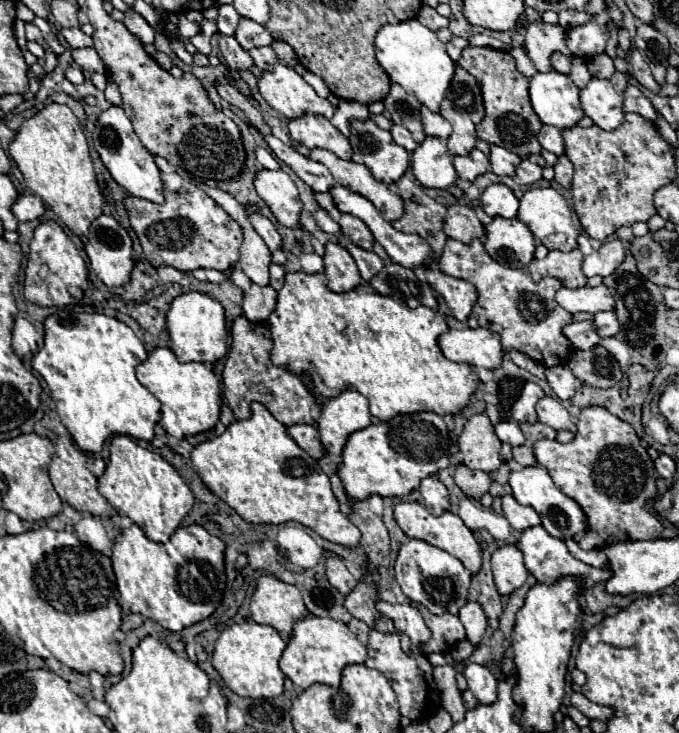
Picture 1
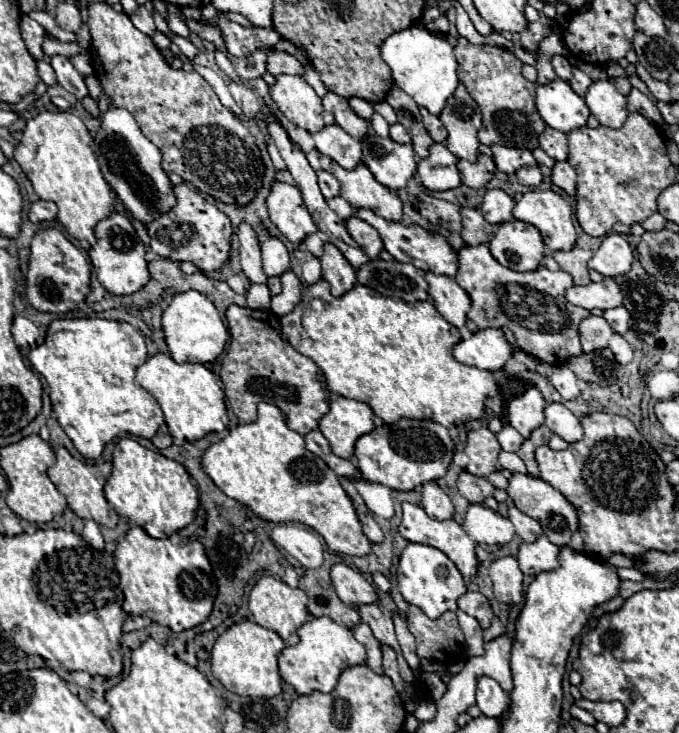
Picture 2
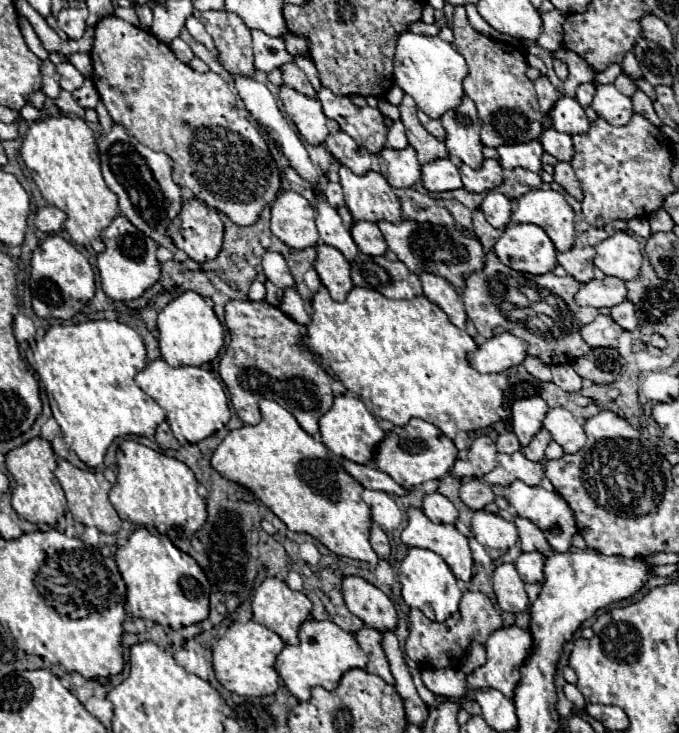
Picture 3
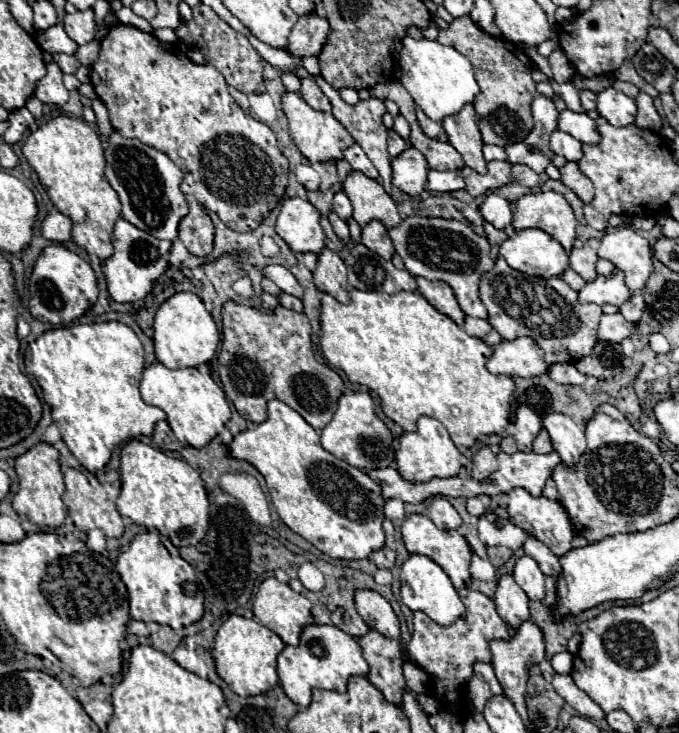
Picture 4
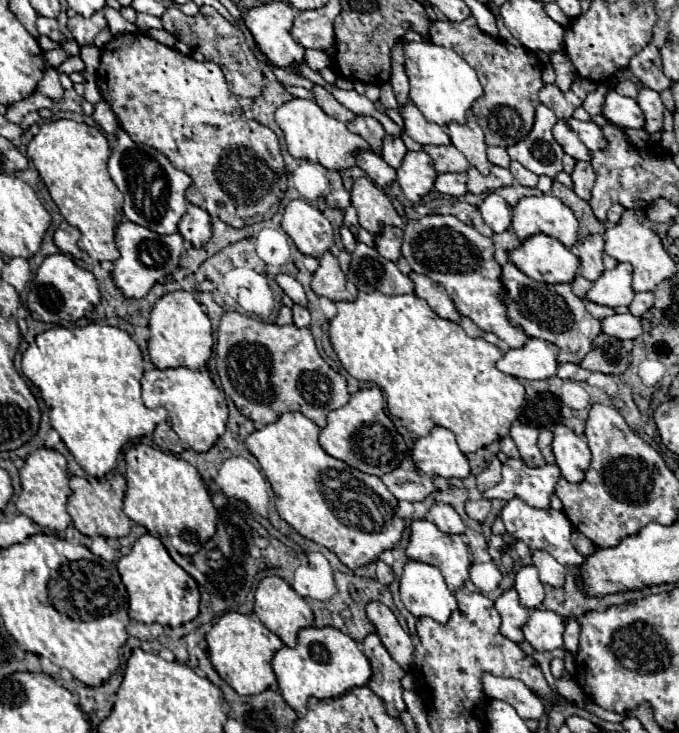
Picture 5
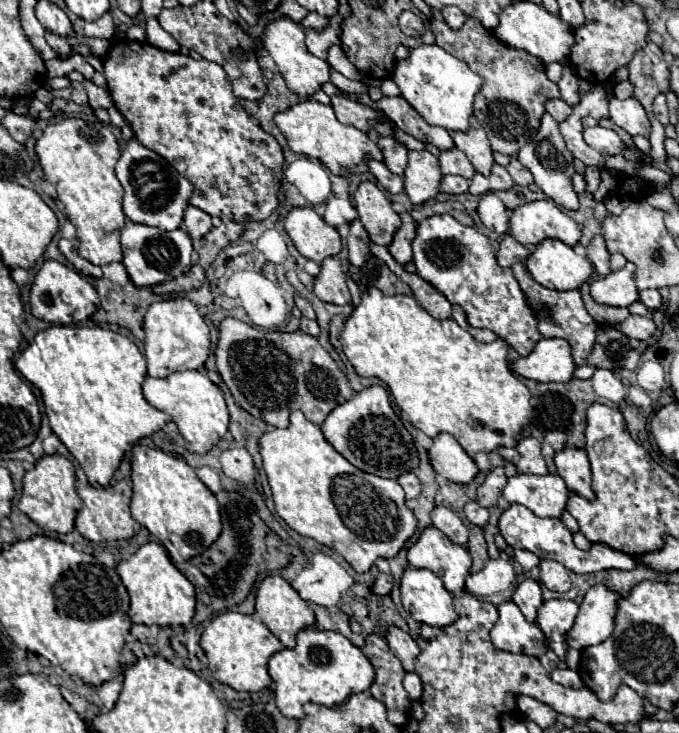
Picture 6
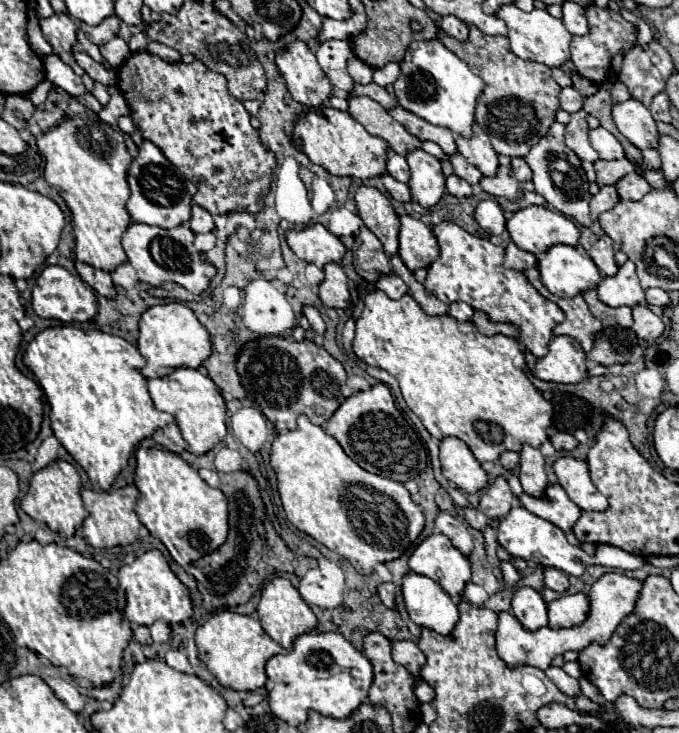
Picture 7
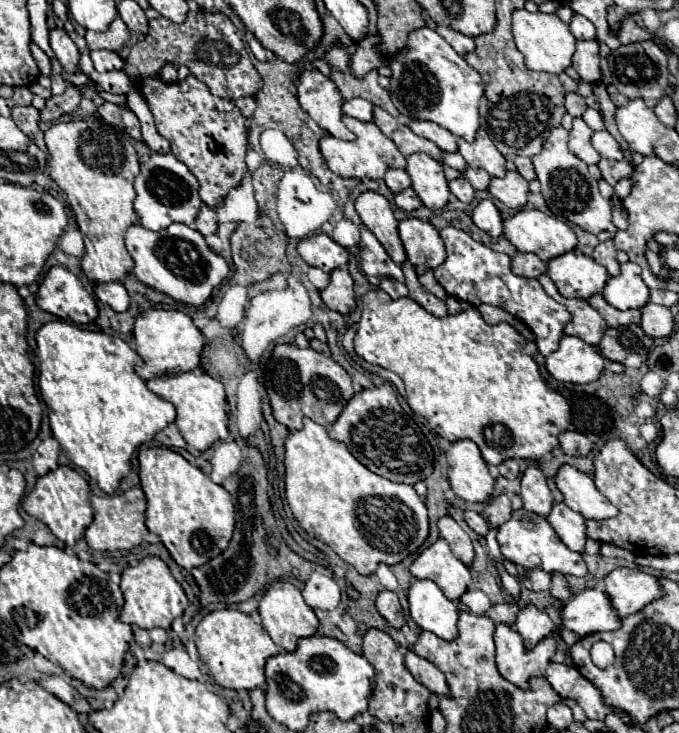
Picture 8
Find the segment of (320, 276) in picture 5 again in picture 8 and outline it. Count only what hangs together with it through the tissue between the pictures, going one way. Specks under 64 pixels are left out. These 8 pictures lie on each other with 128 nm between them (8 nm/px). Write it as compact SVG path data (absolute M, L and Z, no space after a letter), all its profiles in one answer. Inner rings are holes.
M332 270L330 272L330 284L320 292L324 304L330 310L336 310L340 314L350 314L352 308L356 308L354 302L354 282L346 270Z

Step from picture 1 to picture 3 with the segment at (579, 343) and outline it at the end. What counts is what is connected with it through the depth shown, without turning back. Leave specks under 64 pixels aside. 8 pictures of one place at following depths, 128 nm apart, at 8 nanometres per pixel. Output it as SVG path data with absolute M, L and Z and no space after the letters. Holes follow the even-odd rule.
M598 316L592 324L586 324L582 328L582 336L584 342L590 348L606 348L606 346L616 346L618 344L618 336L624 330L610 318L610 316Z

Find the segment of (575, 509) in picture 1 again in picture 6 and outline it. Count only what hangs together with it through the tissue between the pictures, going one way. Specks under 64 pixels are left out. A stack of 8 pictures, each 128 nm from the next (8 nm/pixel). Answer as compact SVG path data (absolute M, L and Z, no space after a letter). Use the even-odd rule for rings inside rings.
M510 504L510 508L506 508L502 512L498 526L500 526L500 534L504 536L508 546L530 550L538 558L556 560L562 566L566 566L570 572L576 572L576 574L600 572L600 570L610 570L610 568L618 568L618 570L634 570L636 568L636 562L632 556L628 556L624 552L616 552L616 550L608 548L606 544L594 544L588 552L578 550L572 542L572 532L562 524L560 518L540 518L522 504Z

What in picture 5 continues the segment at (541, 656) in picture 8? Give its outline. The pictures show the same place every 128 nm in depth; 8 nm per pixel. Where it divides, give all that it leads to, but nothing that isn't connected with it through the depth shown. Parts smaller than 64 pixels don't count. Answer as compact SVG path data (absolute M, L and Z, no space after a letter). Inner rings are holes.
M508 588L498 600L496 600L496 610L502 616L502 626L500 632L510 638L512 642L522 642L522 626L528 622L530 610L520 604L518 592L514 588ZM573 618L566 624L563 639L566 649L572 653L576 653L579 646L580 625L578 618Z

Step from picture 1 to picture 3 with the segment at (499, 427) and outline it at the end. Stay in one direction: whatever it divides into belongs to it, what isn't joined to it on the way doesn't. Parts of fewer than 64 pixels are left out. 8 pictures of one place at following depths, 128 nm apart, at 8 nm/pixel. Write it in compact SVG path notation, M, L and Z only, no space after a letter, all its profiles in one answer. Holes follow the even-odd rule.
M514 432L500 434L498 440L496 440L496 446L498 446L498 452L506 452L506 454L512 454L512 452L520 450L520 442L518 442Z

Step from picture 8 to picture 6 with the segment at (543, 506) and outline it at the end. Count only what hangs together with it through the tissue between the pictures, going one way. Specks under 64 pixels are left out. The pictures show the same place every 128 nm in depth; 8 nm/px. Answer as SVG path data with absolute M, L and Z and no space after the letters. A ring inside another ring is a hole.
M522 436L516 444L520 452L520 462L516 464L518 472L522 474L548 474L544 458L540 454L540 440L534 436Z

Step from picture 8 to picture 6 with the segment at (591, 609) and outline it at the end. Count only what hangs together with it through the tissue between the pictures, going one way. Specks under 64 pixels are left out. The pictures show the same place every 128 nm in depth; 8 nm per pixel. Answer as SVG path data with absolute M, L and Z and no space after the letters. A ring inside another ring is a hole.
M548 600L538 608L536 624L544 632L544 640L556 656L566 662L566 636L572 630L574 618L578 614L578 604L572 600Z

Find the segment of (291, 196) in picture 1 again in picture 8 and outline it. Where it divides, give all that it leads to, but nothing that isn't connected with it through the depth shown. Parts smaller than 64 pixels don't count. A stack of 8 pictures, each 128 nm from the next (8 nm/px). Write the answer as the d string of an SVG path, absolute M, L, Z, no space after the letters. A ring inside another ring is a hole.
M312 234L298 242L298 254L310 266L332 272L334 268L346 268L348 250L336 244L328 234Z

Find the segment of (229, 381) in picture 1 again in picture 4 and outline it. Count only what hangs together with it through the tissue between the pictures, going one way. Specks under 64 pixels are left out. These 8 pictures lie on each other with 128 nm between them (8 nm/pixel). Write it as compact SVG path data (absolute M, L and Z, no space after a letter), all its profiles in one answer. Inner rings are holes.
M226 302L222 308L222 326L224 338L218 354L218 374L228 400L244 420L264 422L266 402L272 398L288 404L316 430L322 430L332 420L344 384L332 368L314 358L306 314L282 306L266 312L246 304Z

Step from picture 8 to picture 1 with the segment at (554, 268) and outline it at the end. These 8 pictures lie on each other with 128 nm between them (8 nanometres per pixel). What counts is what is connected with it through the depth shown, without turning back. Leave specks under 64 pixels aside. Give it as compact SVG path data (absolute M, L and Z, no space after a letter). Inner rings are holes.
M494 216L490 224L484 226L486 252L508 268L524 268L534 258L534 236L530 228L518 218L502 218Z

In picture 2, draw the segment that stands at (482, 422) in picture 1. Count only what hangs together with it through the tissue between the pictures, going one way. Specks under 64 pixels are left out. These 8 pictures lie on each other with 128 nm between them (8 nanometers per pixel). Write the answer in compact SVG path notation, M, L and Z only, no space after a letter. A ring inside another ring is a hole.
M488 428L470 430L466 436L464 452L468 454L470 462L478 466L482 476L488 476L494 470L498 470L500 444L496 440L496 434L492 434Z

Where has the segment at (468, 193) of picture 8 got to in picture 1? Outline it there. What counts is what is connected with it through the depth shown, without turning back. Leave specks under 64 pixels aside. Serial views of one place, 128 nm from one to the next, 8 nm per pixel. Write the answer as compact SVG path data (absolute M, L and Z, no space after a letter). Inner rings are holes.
M426 136L426 140L412 152L412 172L426 188L450 188L458 176L446 140Z

